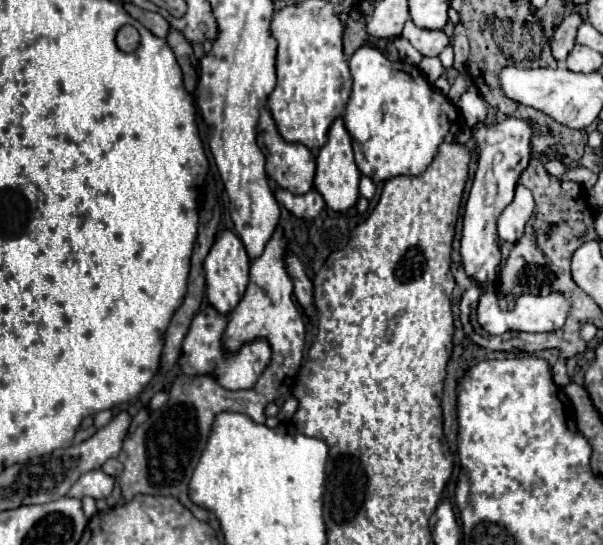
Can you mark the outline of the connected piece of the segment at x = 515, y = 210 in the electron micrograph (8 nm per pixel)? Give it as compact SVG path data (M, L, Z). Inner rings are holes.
M519 184L513 202L499 216L499 238L511 244L519 242L525 224L533 216L533 208L535 208L533 194Z

